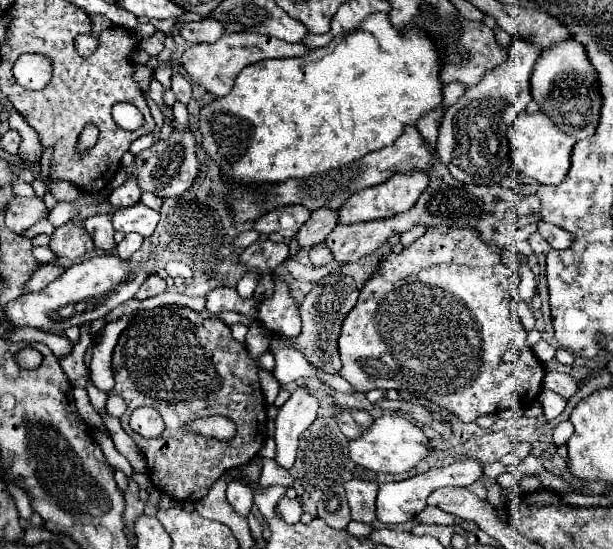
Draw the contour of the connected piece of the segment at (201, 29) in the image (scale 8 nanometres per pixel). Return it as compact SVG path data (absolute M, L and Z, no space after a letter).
M205 17L197 23L183 23L181 25L181 35L191 45L195 45L195 43L215 43L223 33L225 33L225 27L211 17Z

